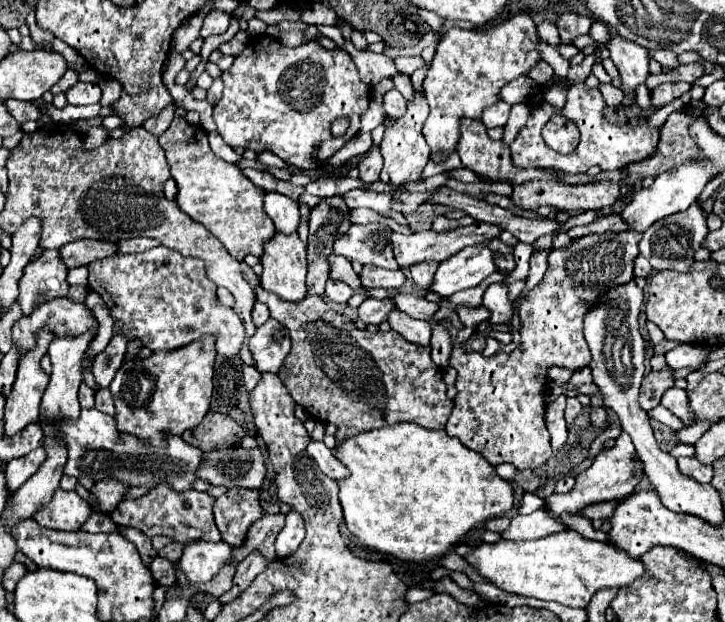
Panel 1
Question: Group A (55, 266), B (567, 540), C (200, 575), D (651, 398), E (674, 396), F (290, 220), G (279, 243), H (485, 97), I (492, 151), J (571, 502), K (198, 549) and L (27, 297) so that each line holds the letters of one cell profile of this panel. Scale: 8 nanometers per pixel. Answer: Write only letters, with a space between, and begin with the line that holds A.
A L
B
C K
D
E
F
G
H
I
J

